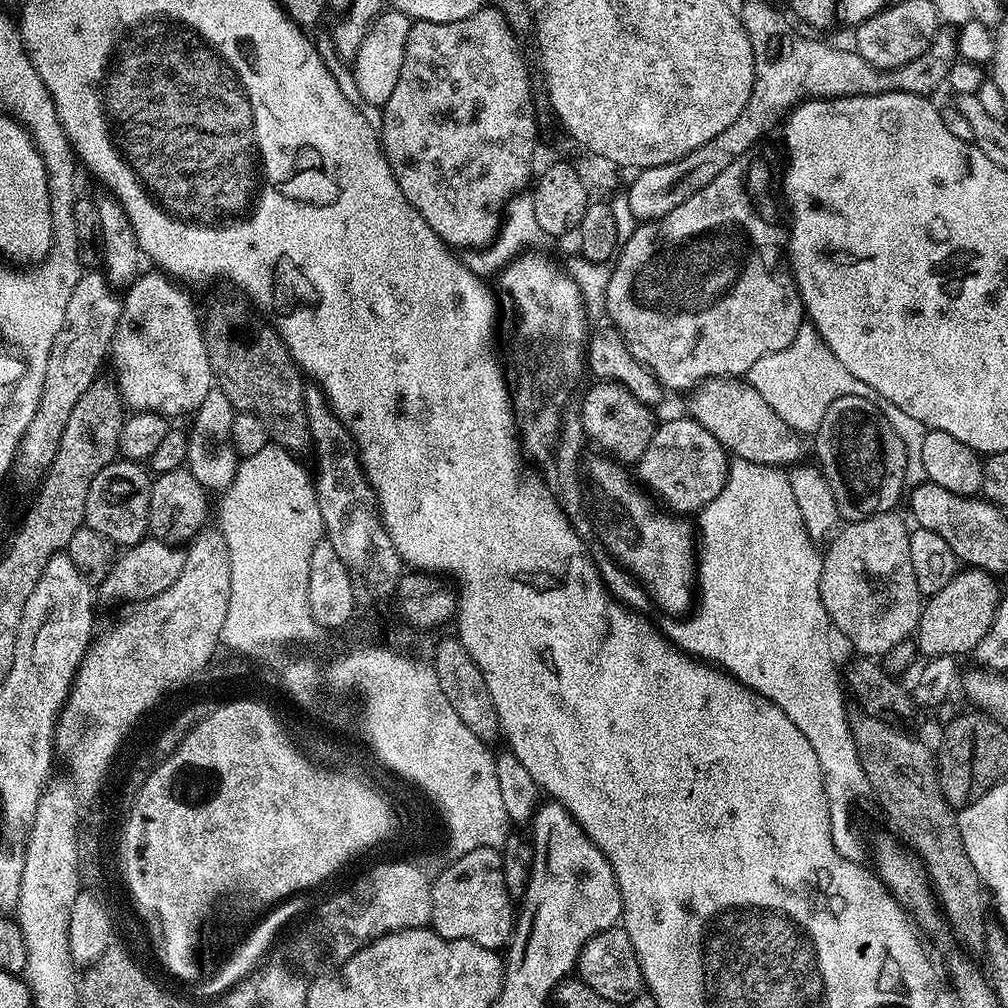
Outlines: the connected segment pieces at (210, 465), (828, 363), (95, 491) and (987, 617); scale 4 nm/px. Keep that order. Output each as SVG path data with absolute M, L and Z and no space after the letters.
M216 386L210 394L206 394L206 402L202 402L202 406L191 417L186 467L194 474L194 478L198 478L201 486L212 494L223 493L234 482L238 453L232 439L232 427L236 414L230 398L226 398L224 391Z
M811 323L801 324L798 334L790 346L786 346L781 352L766 354L766 358L758 358L754 366L746 374L746 383L758 390L762 398L766 398L766 406L780 415L788 427L797 434L815 433L818 422L822 422L822 414L834 402L843 396L857 396L874 401L876 409L884 415L886 422L894 426L894 434L902 438L902 446L906 450L906 478L905 485L915 486L925 483L926 477L922 464L922 442L925 441L929 429L925 428L918 418L910 418L906 410L898 410L894 402L886 402L886 398L877 396L866 382L858 382L838 358L826 346L826 342L820 339L815 328Z
M117 458L107 464L102 474L94 478L88 495L87 527L98 530L117 546L140 543L150 532L152 482L153 477L143 463Z
M968 566L957 571L942 590L927 597L920 622L914 631L914 644L919 655L921 652L921 657L931 658L942 655L955 657L956 652L971 653L986 634L986 630L990 630L996 617L996 608L1002 599L996 580L993 573Z

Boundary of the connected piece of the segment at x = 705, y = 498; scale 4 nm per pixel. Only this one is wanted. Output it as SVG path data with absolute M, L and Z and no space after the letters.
M683 419L657 423L656 432L638 461L639 483L653 488L669 504L665 505L673 513L696 514L722 490L728 477L730 456L718 438L710 434L710 430L706 430L696 420Z

